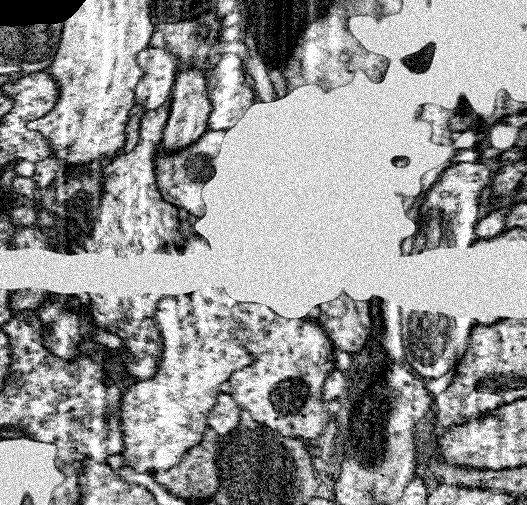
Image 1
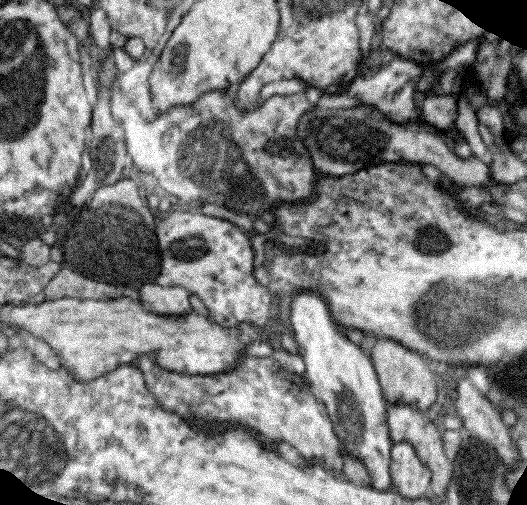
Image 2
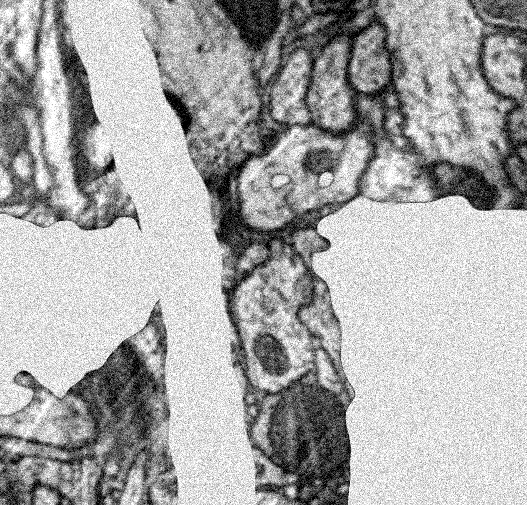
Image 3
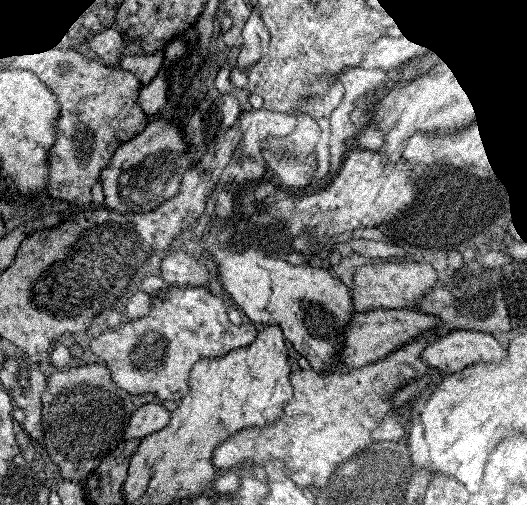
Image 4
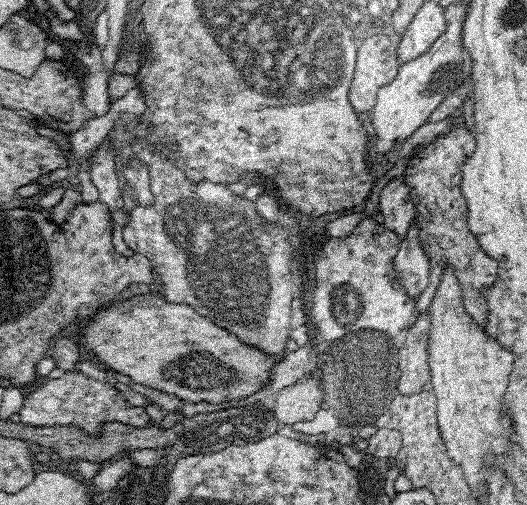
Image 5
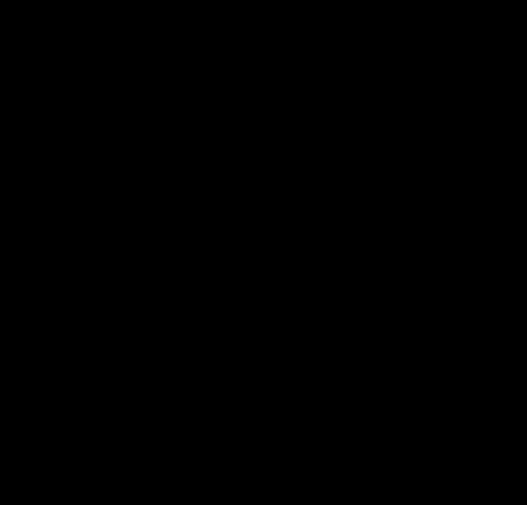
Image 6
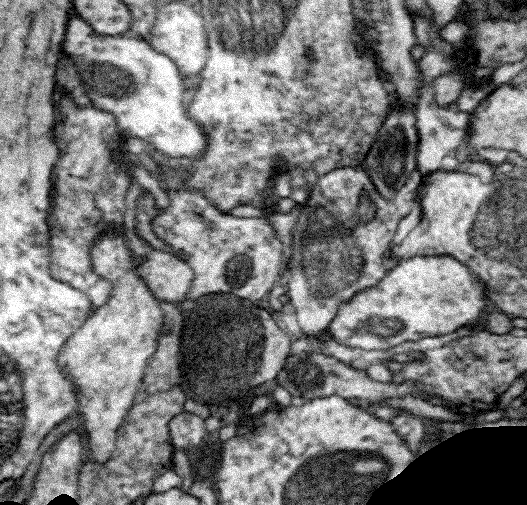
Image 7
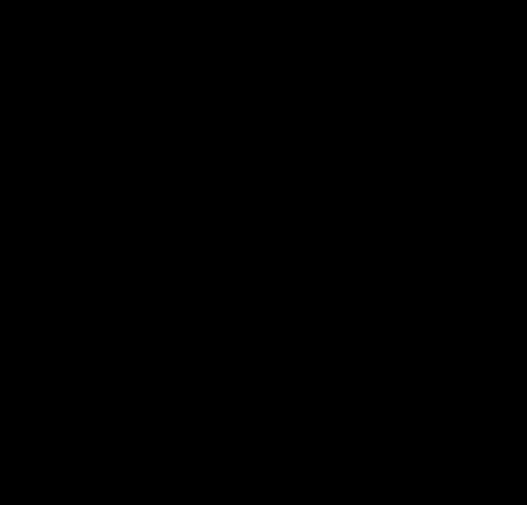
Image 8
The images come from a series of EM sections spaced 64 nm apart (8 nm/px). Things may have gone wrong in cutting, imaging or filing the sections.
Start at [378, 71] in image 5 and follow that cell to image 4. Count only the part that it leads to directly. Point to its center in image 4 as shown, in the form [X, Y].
[386, 286]

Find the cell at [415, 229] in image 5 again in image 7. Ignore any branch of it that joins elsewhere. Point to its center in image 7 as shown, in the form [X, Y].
[168, 276]

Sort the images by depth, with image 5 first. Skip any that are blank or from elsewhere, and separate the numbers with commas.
5, 7, 2, 3, 1, 4

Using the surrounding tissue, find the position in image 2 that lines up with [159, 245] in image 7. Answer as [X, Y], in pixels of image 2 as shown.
[209, 319]

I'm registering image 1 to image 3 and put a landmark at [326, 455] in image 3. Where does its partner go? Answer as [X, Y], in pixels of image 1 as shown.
[244, 497]

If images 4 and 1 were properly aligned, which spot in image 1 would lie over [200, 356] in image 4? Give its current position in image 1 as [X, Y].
[262, 356]

